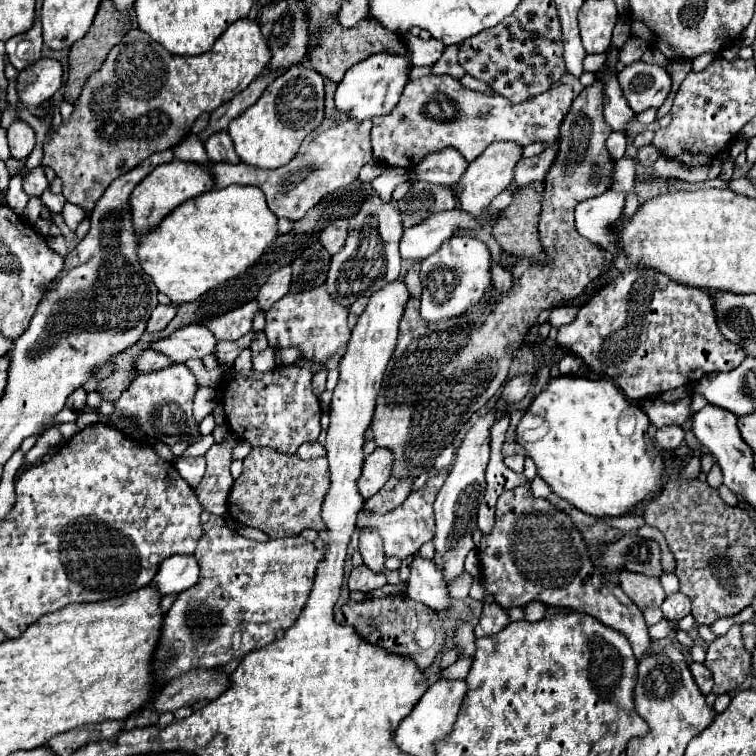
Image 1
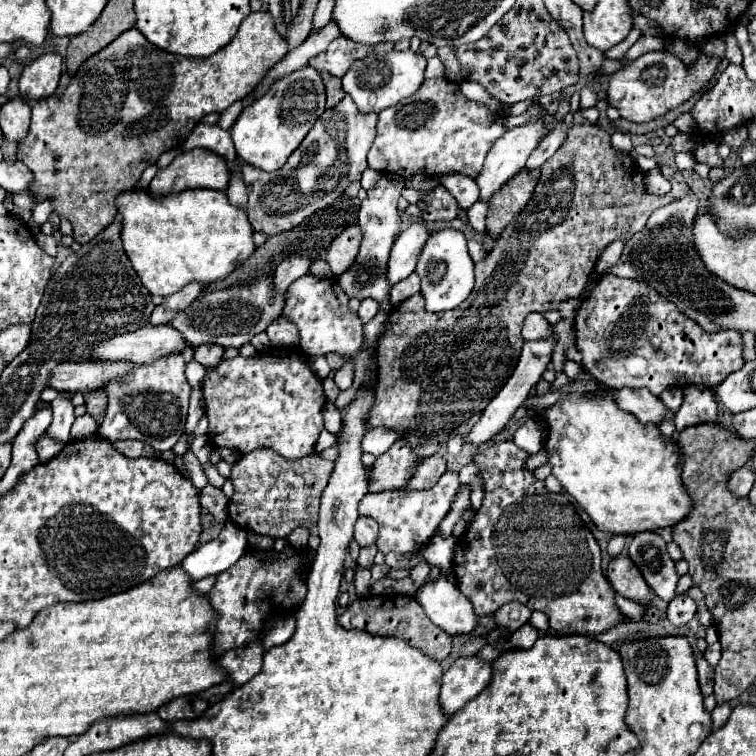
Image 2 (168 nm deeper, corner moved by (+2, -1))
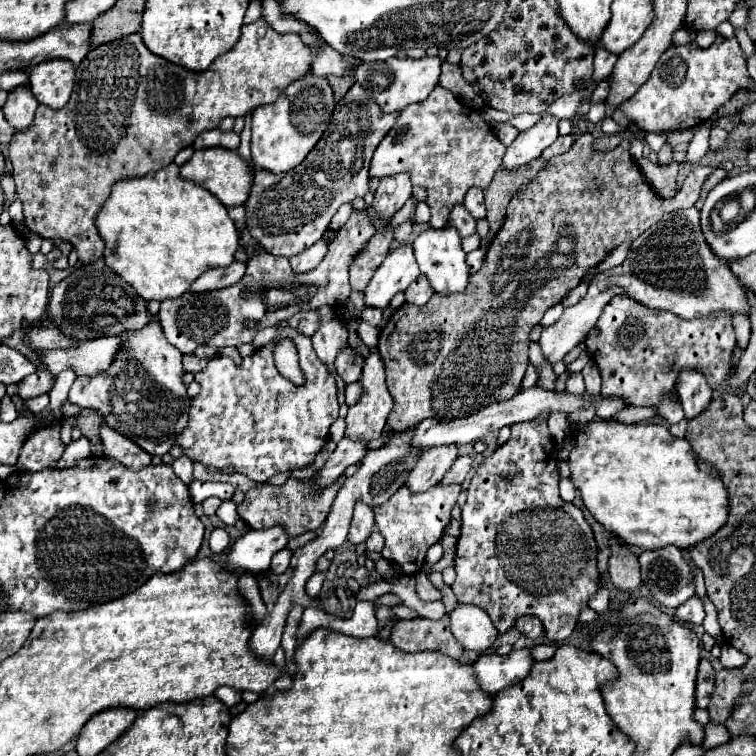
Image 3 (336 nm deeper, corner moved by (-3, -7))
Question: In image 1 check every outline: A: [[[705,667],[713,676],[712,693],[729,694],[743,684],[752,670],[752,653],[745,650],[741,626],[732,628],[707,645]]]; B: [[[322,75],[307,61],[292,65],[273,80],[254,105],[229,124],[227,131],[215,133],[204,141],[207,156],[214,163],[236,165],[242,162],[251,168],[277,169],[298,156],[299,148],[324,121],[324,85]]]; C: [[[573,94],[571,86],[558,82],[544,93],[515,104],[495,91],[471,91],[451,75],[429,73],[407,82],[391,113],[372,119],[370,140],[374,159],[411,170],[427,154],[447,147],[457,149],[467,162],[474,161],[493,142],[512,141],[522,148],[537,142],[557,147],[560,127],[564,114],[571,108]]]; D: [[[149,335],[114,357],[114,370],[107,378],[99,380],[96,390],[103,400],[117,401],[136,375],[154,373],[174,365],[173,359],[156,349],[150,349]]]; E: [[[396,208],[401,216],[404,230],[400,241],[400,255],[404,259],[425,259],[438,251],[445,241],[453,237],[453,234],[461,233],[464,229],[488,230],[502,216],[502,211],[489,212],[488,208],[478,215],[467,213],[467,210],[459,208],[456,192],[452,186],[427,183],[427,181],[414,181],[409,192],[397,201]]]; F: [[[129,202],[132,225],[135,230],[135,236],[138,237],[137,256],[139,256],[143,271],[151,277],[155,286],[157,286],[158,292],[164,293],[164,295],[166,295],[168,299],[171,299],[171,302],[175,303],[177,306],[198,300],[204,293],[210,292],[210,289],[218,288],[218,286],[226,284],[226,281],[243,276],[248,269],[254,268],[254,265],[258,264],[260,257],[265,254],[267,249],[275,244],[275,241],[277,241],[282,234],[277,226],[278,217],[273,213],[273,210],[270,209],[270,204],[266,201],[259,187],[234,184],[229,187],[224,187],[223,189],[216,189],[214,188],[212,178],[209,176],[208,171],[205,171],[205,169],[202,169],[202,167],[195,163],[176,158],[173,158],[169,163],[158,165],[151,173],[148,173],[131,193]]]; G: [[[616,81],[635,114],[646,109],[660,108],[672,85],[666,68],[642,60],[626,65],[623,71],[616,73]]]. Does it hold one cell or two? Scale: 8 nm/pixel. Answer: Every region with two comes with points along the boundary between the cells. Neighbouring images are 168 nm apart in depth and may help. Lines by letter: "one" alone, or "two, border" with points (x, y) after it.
A: one
B: two, border (226, 131), (233, 146), (240, 161)
C: one
D: two, border (149, 348), (134, 361), (134, 366), (140, 373)
E: two, border (458, 207), (436, 213), (404, 230)
F: two, border (214, 188), (181, 202), (153, 230), (138, 239)
G: one

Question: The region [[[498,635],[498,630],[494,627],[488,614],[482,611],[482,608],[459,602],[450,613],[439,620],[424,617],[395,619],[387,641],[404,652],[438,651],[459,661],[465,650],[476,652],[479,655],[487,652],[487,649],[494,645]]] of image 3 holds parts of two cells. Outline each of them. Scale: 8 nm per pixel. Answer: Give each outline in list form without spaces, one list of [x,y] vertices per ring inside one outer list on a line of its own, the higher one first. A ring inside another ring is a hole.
[[[456,603],[456,607],[447,613],[447,617],[450,621],[452,634],[458,643],[465,650],[476,652],[479,655],[487,652],[487,649],[494,645],[496,637],[499,635],[488,614],[473,604]]]
[[[447,615],[439,620],[395,619],[387,641],[404,652],[438,651],[456,661],[465,651],[453,636]]]

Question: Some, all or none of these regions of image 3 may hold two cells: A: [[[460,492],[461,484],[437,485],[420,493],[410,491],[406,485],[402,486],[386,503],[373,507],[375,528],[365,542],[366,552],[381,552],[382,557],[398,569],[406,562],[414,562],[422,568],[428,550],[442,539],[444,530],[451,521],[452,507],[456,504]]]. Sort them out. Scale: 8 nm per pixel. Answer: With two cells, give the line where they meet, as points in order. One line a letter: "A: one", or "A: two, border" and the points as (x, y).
A: two, border (375, 527), (384, 541), (381, 551)

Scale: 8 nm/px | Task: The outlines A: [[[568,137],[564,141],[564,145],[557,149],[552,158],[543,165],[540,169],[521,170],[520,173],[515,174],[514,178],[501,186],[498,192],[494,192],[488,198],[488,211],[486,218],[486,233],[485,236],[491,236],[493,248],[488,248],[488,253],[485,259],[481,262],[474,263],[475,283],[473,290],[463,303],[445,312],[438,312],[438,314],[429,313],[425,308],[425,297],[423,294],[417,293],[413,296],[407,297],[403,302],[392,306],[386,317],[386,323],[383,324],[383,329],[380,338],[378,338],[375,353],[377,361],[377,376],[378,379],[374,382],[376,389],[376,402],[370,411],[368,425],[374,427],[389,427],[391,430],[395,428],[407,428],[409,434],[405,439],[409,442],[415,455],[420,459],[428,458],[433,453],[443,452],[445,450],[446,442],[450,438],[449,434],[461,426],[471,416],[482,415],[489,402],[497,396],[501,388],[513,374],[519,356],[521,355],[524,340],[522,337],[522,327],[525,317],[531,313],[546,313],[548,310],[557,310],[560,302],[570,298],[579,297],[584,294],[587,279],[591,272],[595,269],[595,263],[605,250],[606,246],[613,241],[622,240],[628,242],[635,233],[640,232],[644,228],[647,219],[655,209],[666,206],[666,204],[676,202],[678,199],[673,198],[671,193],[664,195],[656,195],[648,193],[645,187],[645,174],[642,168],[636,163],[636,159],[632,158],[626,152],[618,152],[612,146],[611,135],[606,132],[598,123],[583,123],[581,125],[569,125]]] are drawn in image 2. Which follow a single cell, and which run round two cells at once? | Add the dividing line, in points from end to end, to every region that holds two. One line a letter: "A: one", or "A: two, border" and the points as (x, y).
A: two, border (540, 169), (538, 180), (524, 207), (504, 226), (498, 236), (492, 240)

